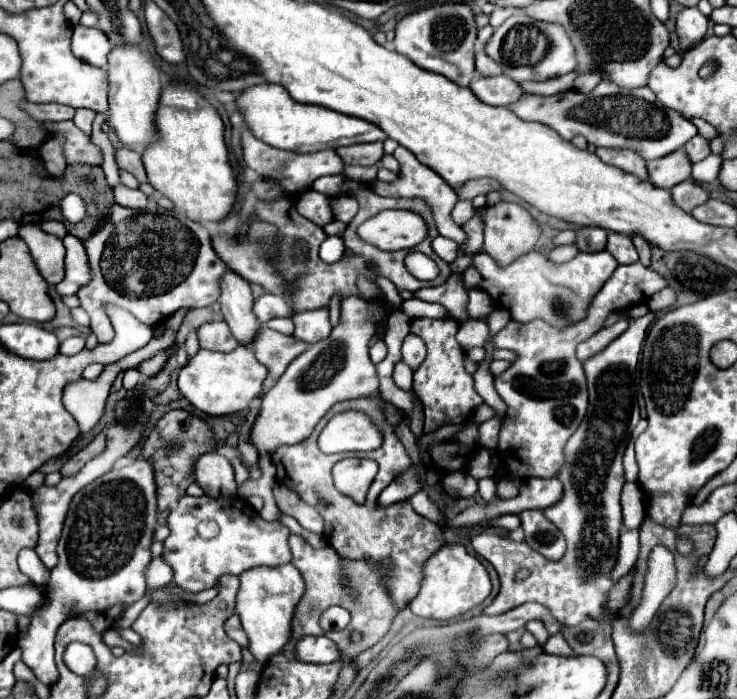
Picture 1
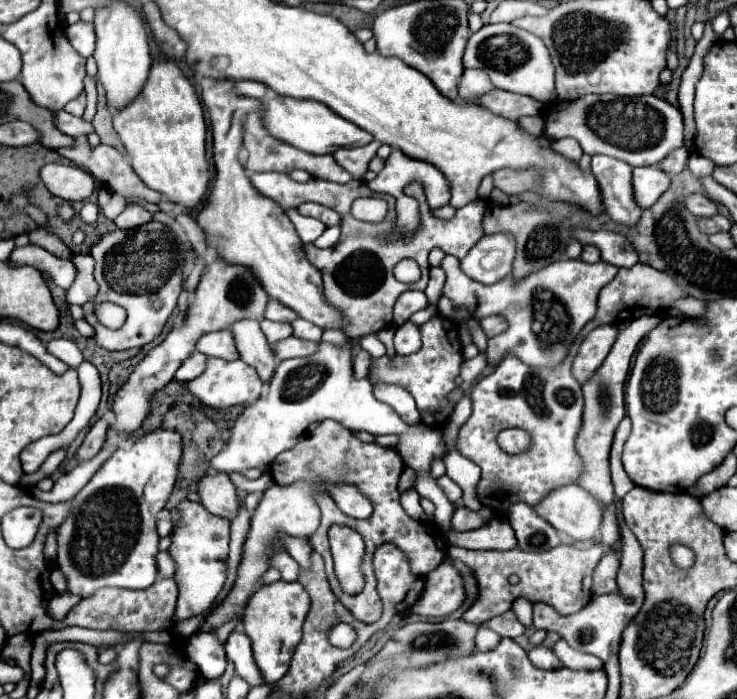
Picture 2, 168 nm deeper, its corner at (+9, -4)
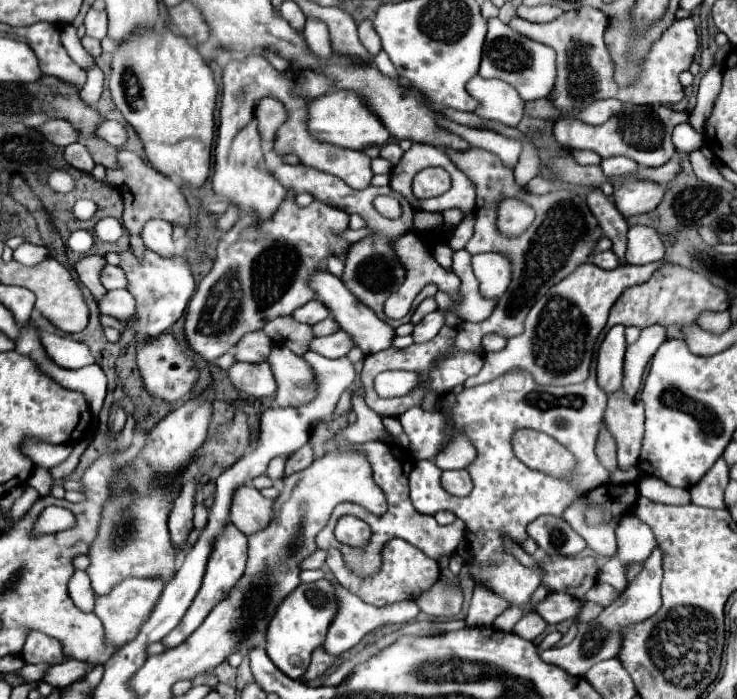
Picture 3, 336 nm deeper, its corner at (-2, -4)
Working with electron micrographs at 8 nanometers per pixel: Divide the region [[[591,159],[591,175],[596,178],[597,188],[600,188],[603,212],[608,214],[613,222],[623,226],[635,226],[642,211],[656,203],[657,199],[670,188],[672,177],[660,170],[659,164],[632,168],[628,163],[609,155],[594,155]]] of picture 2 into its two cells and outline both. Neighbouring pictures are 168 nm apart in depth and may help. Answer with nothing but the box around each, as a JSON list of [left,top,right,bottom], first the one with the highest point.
[[591,155,643,226],[632,164,671,210]]

